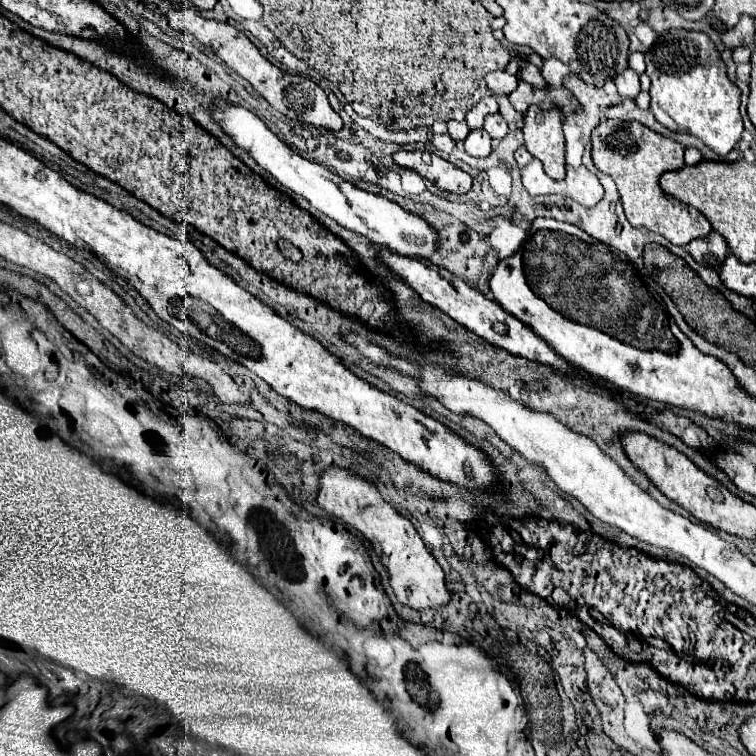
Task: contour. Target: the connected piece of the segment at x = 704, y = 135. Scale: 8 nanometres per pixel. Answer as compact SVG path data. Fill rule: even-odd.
M685 29L667 31L659 35L653 47L645 53L645 63L647 63L647 75L651 77L651 111L655 119L673 131L685 131L699 137L715 153L725 157L737 145L743 133L743 121L739 113L741 89L727 77L727 67L713 41L701 31L685 31Z

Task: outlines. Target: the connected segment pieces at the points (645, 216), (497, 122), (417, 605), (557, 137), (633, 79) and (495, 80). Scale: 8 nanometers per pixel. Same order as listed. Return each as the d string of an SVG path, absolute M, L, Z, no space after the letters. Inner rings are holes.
M605 121L595 127L591 141L591 159L597 169L613 177L621 193L625 215L633 227L647 227L649 231L659 233L673 245L681 247L689 245L697 237L707 237L707 233L711 231L711 223L695 207L675 201L659 187L659 177L665 171L681 169L685 165L683 147L677 141L659 135L637 121Z
M501 113L487 115L487 119L485 119L485 127L483 127L483 129L485 129L485 131L491 135L491 139L495 139L495 141L503 139L503 137L507 135L507 131L509 131L509 127L507 127L505 119L501 117Z
M329 465L325 471L321 471L319 477L317 505L327 513L343 519L371 541L375 553L381 557L381 563L387 567L391 575L391 587L403 605L413 609L429 609L449 601L443 569L425 547L413 523L403 517L391 503L387 503L371 481L351 469Z
M529 107L523 125L525 147L533 157L537 157L545 173L553 179L565 177L565 139L561 131L561 113L557 109L543 111L539 107Z
M625 69L623 73L619 73L615 77L615 85L617 85L617 89L619 89L619 93L623 97L631 97L631 99L635 99L639 95L639 91L641 91L639 75L633 69Z
M491 71L491 73L487 73L485 79L487 79L487 85L491 91L503 91L505 95L515 91L515 87L517 87L517 77L509 75L507 71Z

